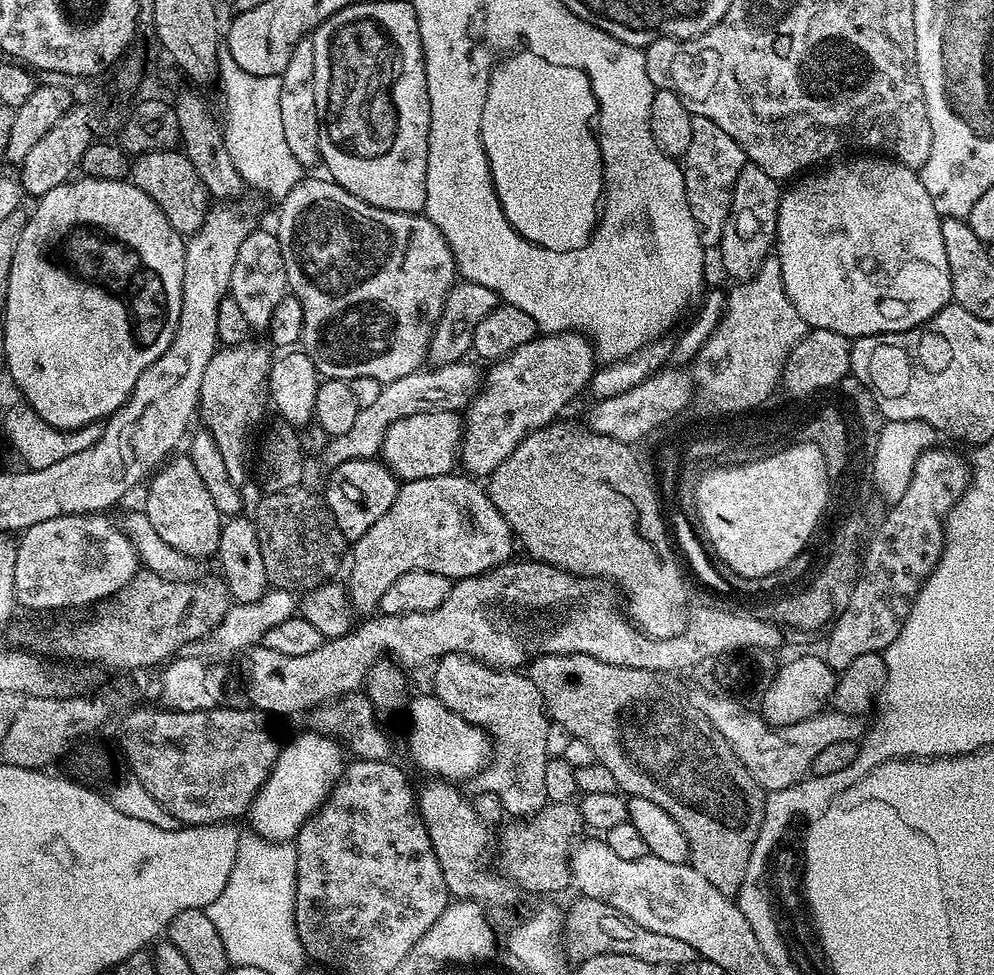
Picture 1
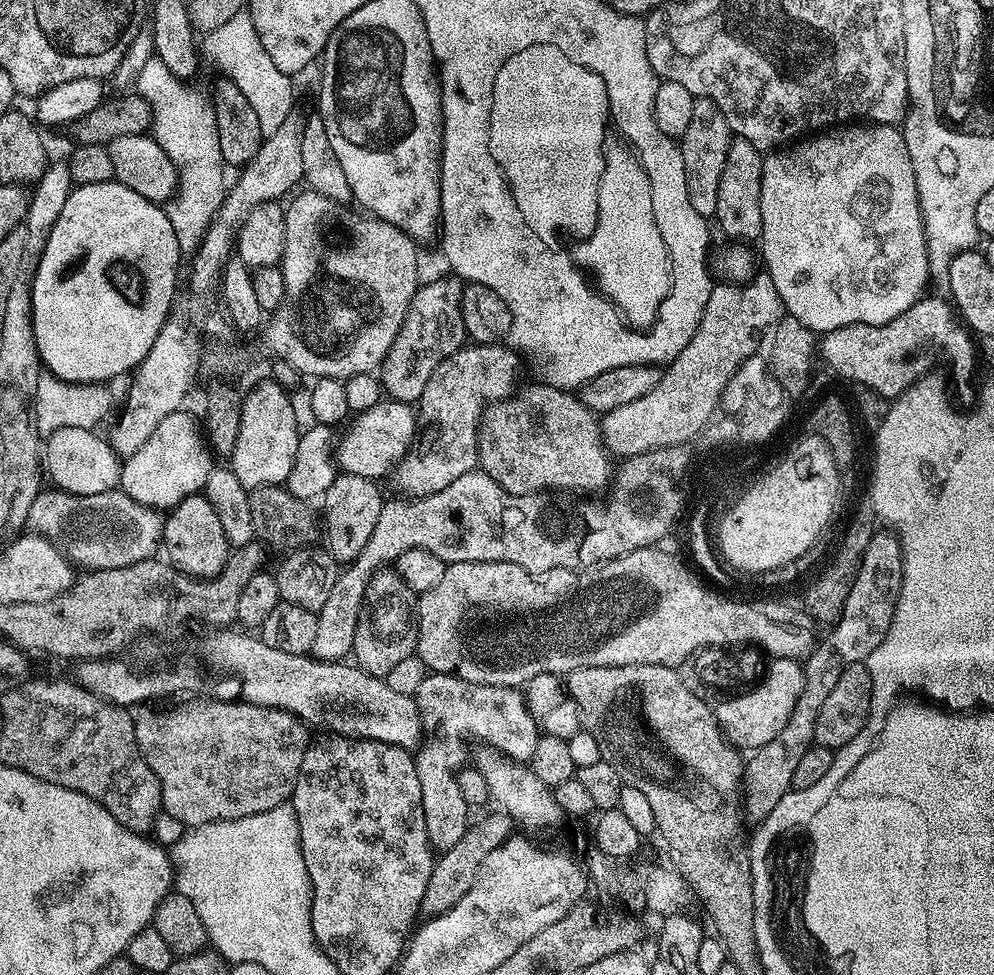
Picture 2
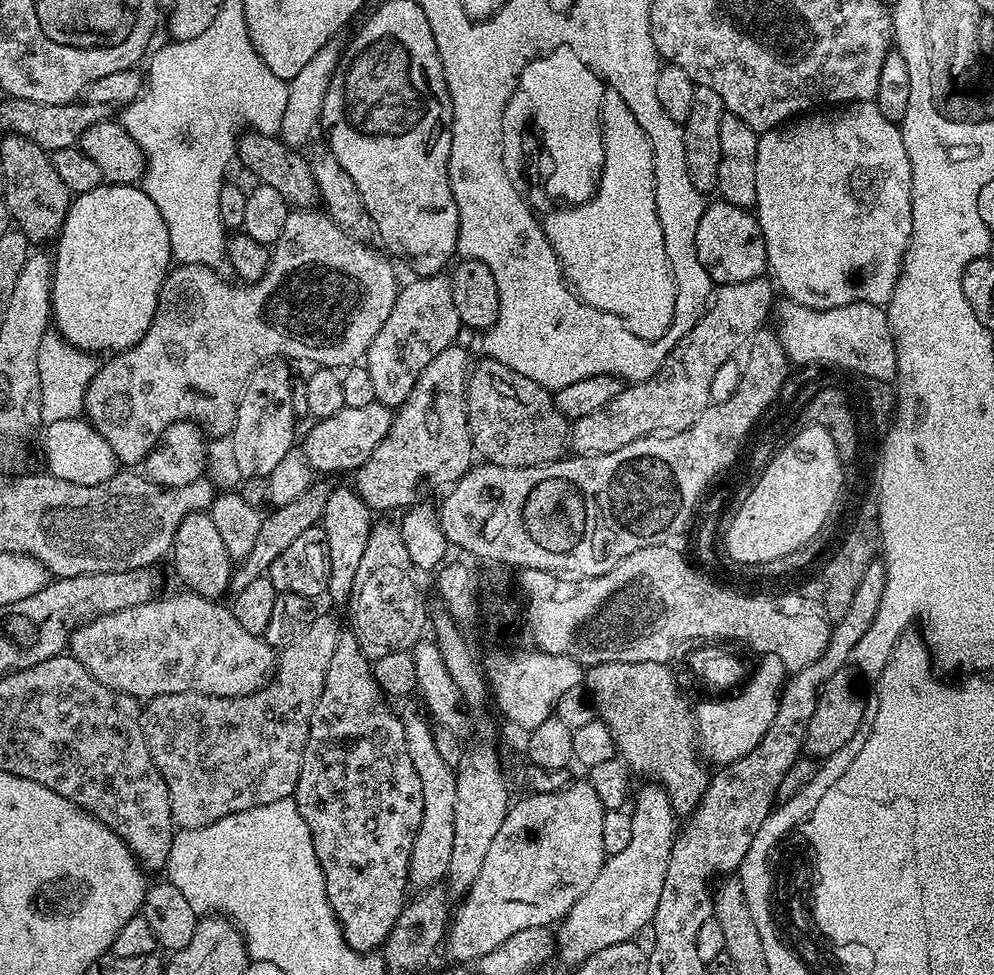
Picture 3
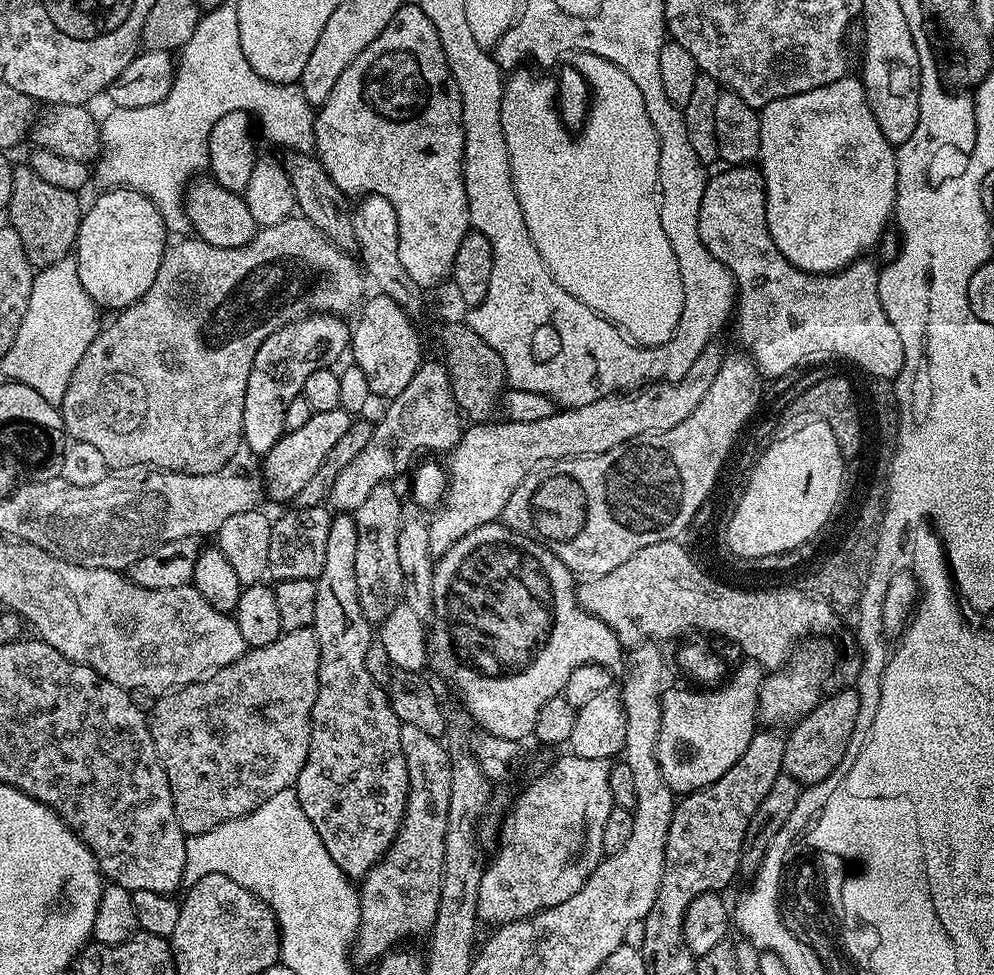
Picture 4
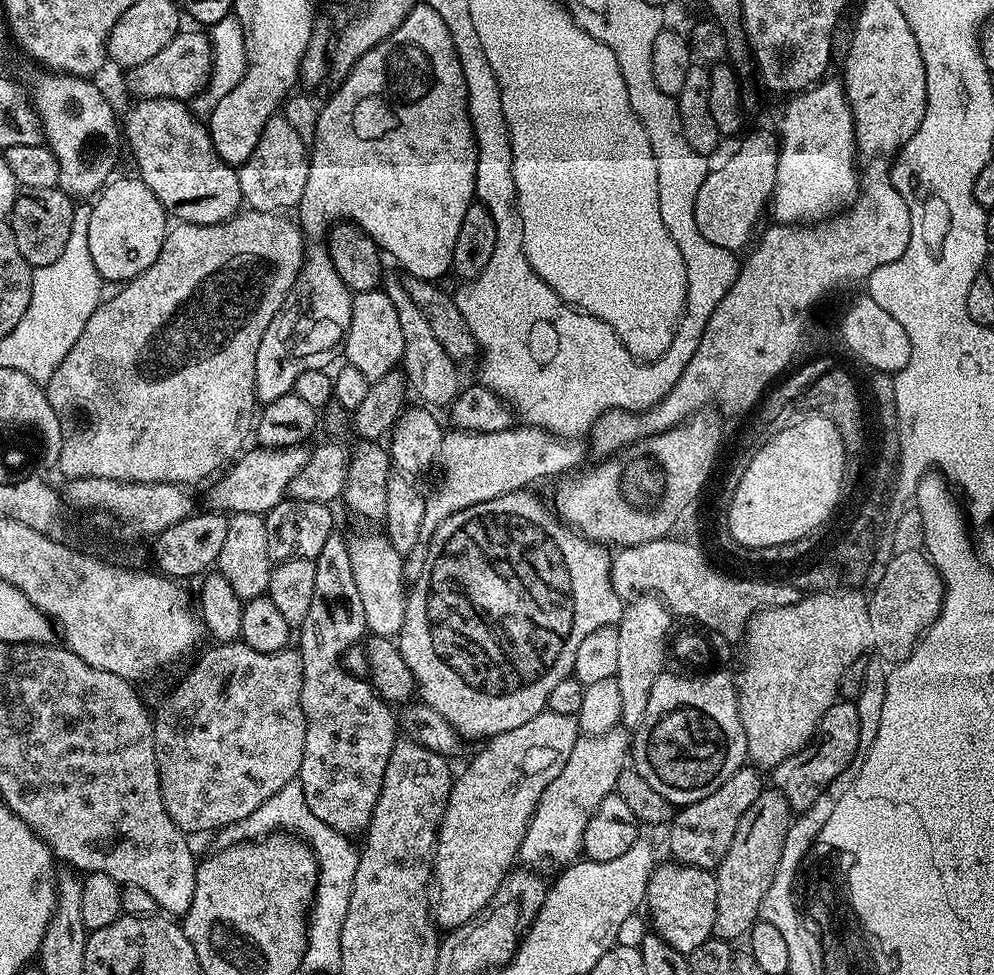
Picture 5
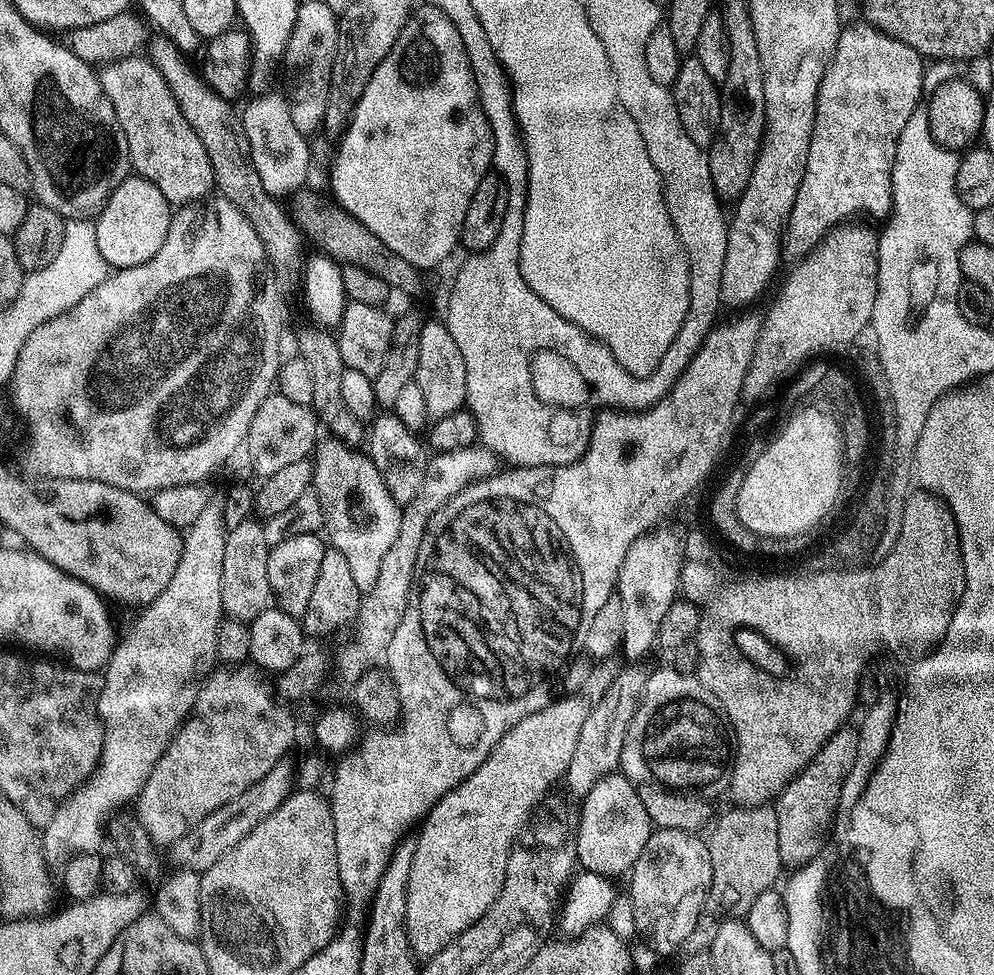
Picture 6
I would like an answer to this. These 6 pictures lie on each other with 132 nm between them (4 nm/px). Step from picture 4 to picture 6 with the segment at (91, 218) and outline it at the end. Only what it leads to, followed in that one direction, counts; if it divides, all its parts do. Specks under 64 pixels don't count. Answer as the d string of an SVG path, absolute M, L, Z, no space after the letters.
M135 174L128 175L114 194L110 194L106 206L94 220L102 258L106 258L108 265L116 270L150 262L150 258L162 250L162 242L166 242L173 215L173 205L162 198L162 190L158 190L154 182Z

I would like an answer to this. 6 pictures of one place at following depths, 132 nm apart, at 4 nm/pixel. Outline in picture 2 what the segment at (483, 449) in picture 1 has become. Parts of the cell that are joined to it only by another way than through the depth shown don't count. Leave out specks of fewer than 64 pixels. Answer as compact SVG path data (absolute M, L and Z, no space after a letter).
M469 343L450 358L446 358L434 374L430 374L430 382L426 382L426 390L422 390L418 401L418 416L422 427L418 432L418 439L414 450L405 456L403 463L396 469L394 479L405 488L409 497L429 496L438 490L446 490L450 482L462 478L462 474L475 472L478 468L480 451L478 438L480 437L480 420L484 415L486 405L501 397L513 395L517 387L516 375L520 372L520 360L517 349L499 344Z

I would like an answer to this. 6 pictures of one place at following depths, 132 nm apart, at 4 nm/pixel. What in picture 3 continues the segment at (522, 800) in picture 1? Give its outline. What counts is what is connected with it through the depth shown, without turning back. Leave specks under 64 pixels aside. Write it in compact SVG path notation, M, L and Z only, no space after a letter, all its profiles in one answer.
M412 712L403 717L406 730L406 750L410 750L410 762L418 770L422 782L422 826L414 838L414 850L410 854L408 882L413 889L423 890L439 885L448 875L450 853L454 850L454 790L456 774L453 768L442 762L435 745L433 725L427 715Z

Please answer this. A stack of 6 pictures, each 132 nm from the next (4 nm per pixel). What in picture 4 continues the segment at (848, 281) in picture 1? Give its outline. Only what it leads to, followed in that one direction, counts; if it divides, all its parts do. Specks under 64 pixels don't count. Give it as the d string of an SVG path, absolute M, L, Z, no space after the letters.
M855 74L843 76L838 82L818 86L818 90L778 98L759 109L759 114L758 167L764 177L766 222L774 246L803 272L844 271L848 265L871 253L868 251L883 238L888 220L890 224L896 210L896 148L886 134L882 134L878 118L874 118L870 110L863 79Z

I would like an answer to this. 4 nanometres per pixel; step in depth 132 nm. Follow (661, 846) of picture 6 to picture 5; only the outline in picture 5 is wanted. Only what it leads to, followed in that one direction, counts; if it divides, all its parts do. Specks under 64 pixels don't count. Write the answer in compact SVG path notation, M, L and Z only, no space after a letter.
M679 862L667 863L657 863L653 867L648 883L646 916L655 935L674 946L674 950L687 954L698 950L702 942L713 939L718 886L715 875L709 869Z

